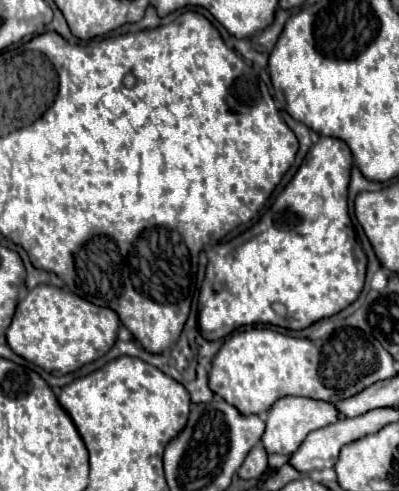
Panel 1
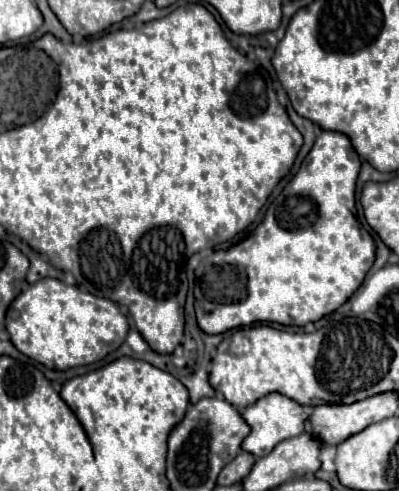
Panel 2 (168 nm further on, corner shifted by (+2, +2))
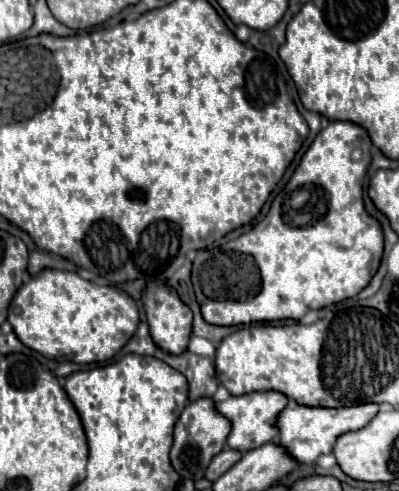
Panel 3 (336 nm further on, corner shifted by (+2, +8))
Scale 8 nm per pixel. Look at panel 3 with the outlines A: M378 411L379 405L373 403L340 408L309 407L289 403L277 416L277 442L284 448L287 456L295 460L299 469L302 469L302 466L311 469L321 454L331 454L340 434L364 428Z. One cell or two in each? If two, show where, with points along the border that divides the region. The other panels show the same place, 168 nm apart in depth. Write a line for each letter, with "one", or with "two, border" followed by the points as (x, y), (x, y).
A: one

